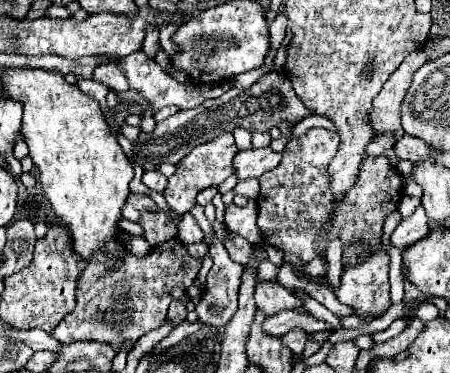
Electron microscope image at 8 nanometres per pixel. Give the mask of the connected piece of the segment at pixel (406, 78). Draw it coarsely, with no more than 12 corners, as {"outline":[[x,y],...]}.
{"outline":[[411,52],[373,102],[377,134],[403,136],[401,104],[427,54]]}

